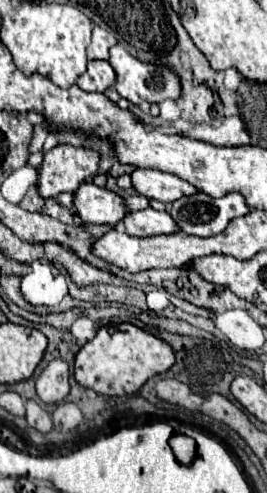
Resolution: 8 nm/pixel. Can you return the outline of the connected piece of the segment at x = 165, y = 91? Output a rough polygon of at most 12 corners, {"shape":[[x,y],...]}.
{"shape":[[110,49],[116,91],[134,105],[180,99],[172,67]]}

